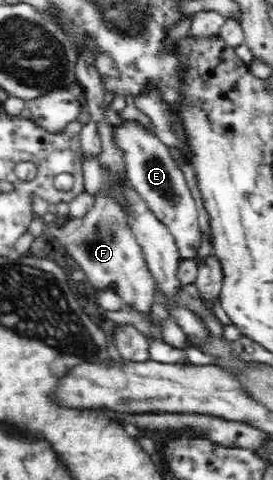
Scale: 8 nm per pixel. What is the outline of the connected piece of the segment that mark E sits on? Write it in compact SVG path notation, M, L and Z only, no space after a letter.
M127 122L125 126L115 128L116 143L123 149L126 164L127 184L136 189L144 204L156 215L157 220L165 224L176 240L182 259L194 259L201 246L203 235L199 229L197 202L193 192L185 182L183 172L173 162L169 148L159 142L153 134L143 130L137 122Z

